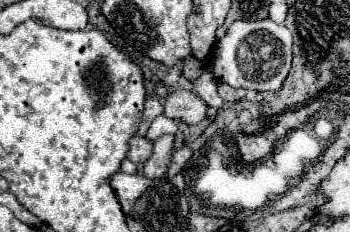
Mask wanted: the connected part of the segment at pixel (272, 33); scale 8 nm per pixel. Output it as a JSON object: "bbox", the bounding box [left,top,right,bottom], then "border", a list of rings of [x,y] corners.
{"bbox":[211,18,291,92],"border":[[[271,18],[265,20],[235,20],[225,36],[219,40],[217,58],[211,66],[217,82],[233,88],[253,88],[257,92],[275,92],[283,86],[291,68],[291,32],[275,24]]]}

